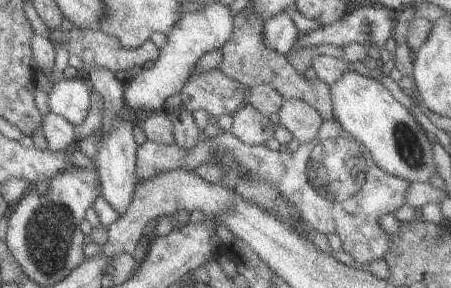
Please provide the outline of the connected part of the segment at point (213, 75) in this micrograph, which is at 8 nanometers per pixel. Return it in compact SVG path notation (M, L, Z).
M212 67L210 71L192 73L186 81L186 85L180 91L182 107L188 111L206 111L208 115L220 117L220 115L234 115L244 103L246 103L246 87L230 77L224 75L220 67Z

